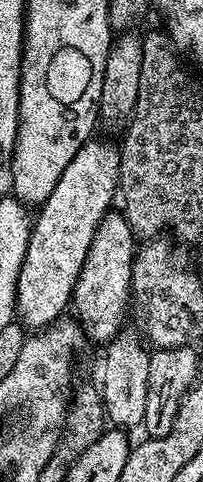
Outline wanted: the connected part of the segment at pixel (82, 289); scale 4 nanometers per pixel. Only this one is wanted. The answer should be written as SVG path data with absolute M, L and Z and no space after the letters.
M119 210L108 211L94 233L71 297L71 302L74 308L76 307L78 322L92 343L111 343L125 326L124 314L128 307L130 311L132 295L132 260L135 259L137 250L138 240L133 235L128 220Z

